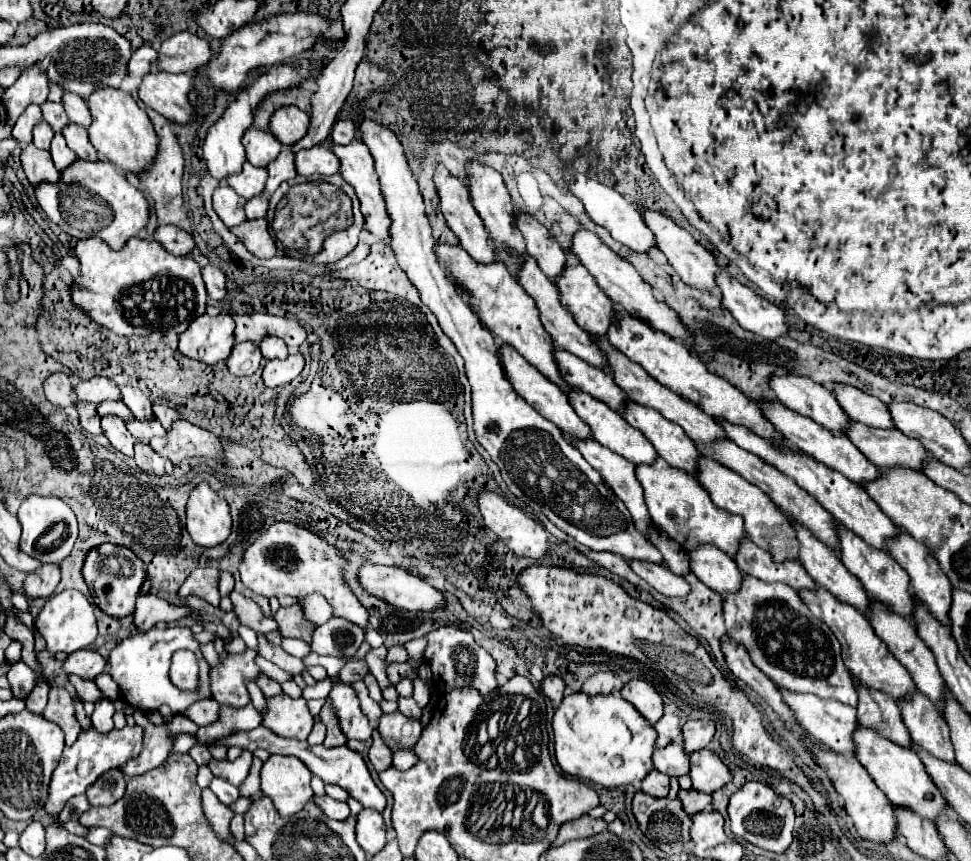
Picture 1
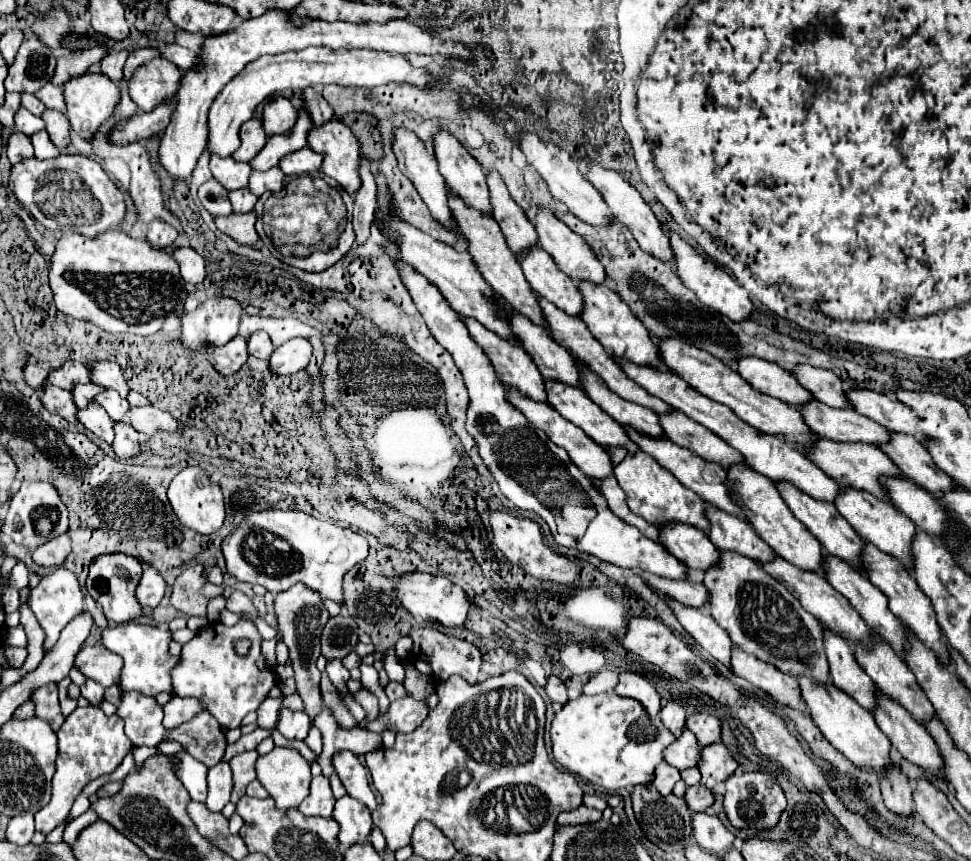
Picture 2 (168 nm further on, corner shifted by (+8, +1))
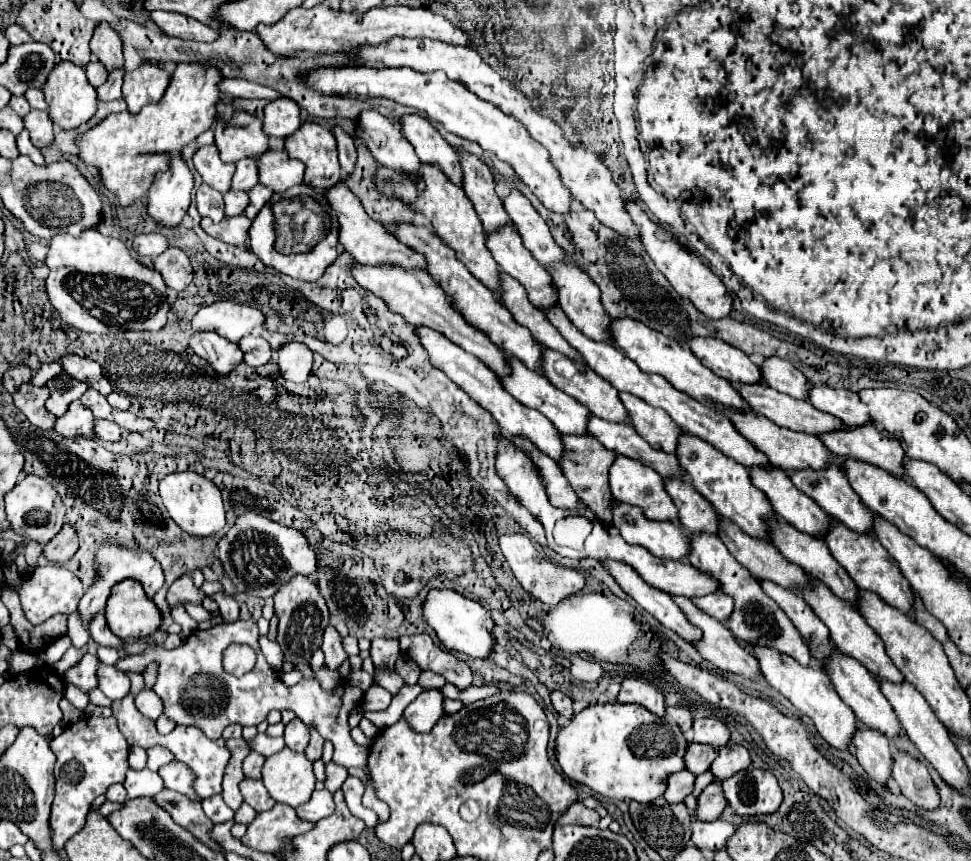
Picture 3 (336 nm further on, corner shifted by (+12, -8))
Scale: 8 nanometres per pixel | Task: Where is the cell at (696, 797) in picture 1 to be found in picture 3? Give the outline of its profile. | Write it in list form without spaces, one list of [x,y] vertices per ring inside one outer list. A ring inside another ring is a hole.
[[[712,782],[712,784],[708,784],[708,786],[702,790],[702,794],[700,794],[700,798],[698,798],[696,818],[704,820],[704,822],[718,820],[726,806],[728,806],[728,802],[726,802],[726,798],[724,798],[724,794],[722,794],[720,782]]]

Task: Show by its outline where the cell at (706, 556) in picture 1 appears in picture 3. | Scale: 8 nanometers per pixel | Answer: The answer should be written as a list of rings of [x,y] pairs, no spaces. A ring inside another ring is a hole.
[[[614,500],[612,526],[618,528],[620,536],[628,544],[644,546],[658,558],[682,560],[688,552],[688,536],[682,532],[682,528],[676,528],[672,522],[648,520],[638,506]]]

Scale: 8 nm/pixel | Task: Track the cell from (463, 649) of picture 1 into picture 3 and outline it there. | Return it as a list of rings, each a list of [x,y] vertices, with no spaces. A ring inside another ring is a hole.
[[[428,634],[404,636],[400,640],[400,648],[402,654],[418,662],[422,670],[432,670],[436,674],[442,674],[458,690],[464,690],[472,684],[470,666],[464,660],[456,658],[452,652],[438,648]]]

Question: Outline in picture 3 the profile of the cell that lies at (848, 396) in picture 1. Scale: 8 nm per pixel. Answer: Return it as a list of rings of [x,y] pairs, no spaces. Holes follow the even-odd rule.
[[[770,356],[760,366],[762,380],[766,386],[772,386],[778,392],[784,392],[792,398],[804,400],[804,392],[808,390],[808,382],[800,370],[796,370],[788,360],[778,356]]]

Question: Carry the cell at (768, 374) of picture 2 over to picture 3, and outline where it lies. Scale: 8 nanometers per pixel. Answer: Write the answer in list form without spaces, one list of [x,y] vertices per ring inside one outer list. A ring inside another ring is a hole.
[[[692,336],[686,340],[686,344],[704,366],[728,382],[760,382],[760,368],[752,364],[742,350],[726,344],[724,340]]]

